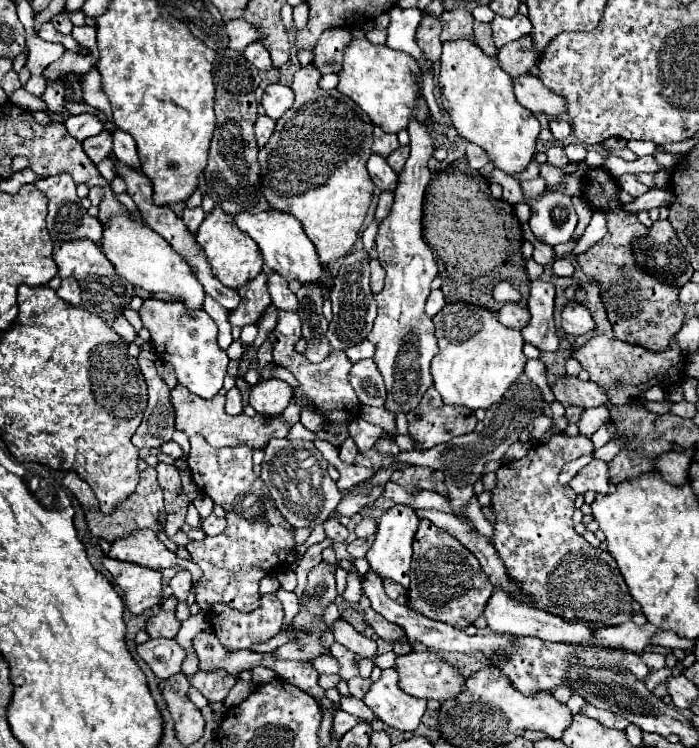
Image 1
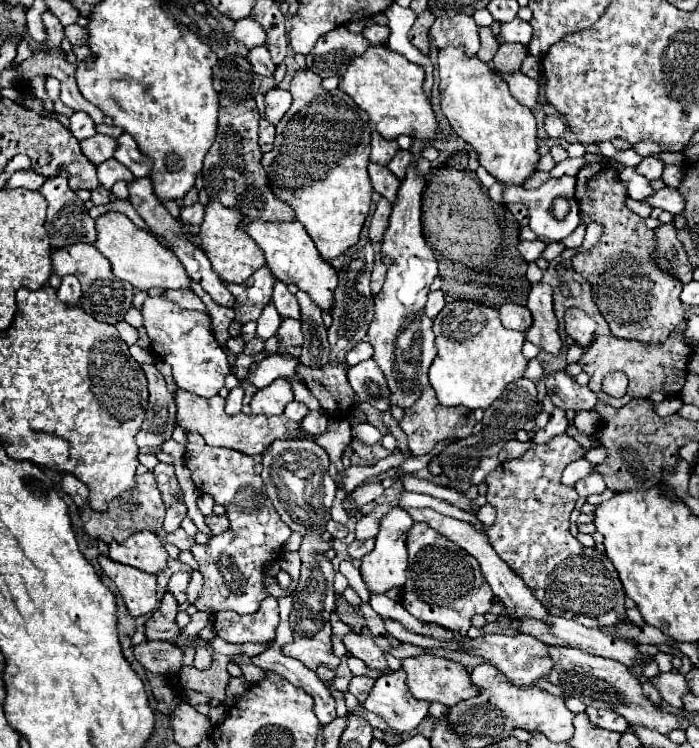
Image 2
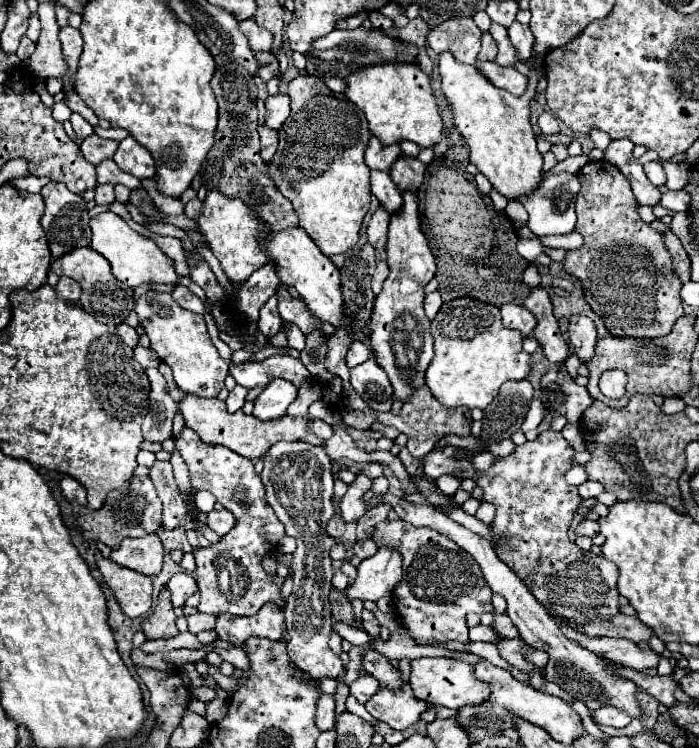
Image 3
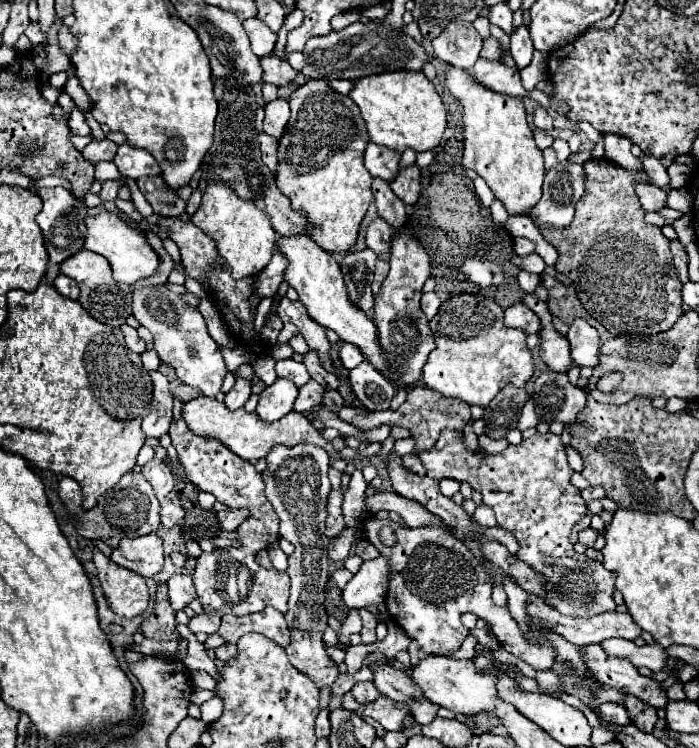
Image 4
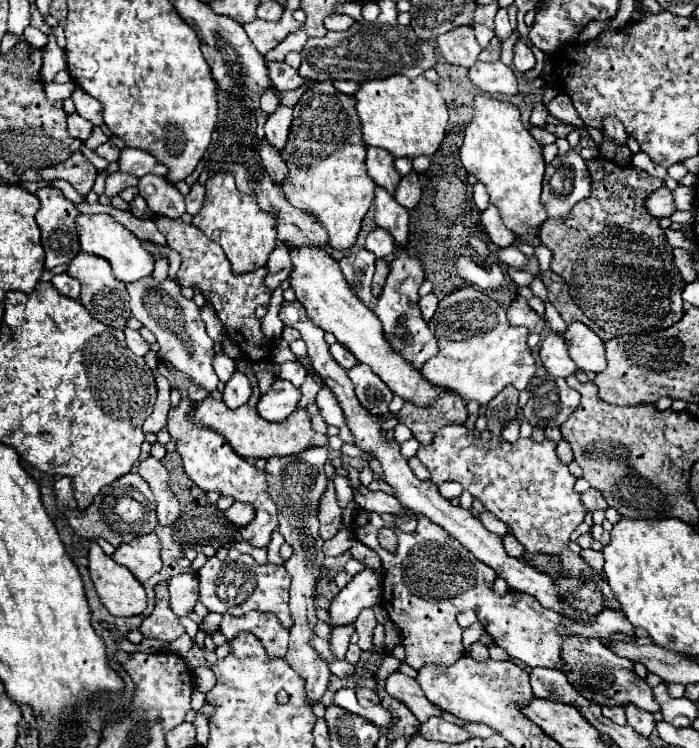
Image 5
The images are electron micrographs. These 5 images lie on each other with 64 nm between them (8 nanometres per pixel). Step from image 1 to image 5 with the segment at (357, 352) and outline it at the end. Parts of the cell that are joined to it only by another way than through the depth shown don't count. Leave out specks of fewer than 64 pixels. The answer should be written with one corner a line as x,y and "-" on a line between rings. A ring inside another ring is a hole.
336,342
336,344
330,346
330,354
332,354
332,358
334,358
342,368
346,368
346,370
350,370
352,366
358,364
356,356
352,356
352,352
348,352
348,348
344,348
340,342

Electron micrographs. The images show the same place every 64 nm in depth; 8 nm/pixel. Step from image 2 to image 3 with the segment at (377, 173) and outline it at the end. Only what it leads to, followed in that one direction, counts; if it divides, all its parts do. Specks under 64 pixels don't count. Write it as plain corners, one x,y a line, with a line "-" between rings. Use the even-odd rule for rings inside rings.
370,172
372,182
372,194
380,200
380,204
392,214
398,212
402,206
402,196
396,184
392,184
392,178
388,172

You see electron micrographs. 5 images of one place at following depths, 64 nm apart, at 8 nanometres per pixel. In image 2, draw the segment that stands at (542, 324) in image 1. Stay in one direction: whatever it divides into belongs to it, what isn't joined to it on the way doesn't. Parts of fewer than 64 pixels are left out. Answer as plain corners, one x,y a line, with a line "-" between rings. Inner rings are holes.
544,282
532,284
526,306
534,318
532,326
524,332
526,340
550,354
558,354
562,348
562,340
558,336
558,320
552,308
552,286

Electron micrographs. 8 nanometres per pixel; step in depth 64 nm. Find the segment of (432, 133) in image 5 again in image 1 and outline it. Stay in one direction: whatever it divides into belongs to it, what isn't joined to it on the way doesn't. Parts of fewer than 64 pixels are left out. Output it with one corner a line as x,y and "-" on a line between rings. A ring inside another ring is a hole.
350,28
352,40
348,42
348,48
344,48
344,64
338,72
338,90
352,98
374,124
382,126
384,132
400,132
408,126
408,116
416,114
418,120
428,118
428,108
424,100
420,100
420,88
418,88
418,62
406,54
388,48
386,44
372,44
366,38
366,32
360,28

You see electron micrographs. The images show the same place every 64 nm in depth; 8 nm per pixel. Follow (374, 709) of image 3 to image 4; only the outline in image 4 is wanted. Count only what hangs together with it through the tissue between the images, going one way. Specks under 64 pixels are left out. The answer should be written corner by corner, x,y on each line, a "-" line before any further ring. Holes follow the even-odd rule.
346,694
344,696
344,708
358,710
360,714
372,716
376,722
383,726
384,730
402,730
404,720
412,716
408,702
396,702
396,700
390,700
384,694
380,695
376,702
366,704
366,706
356,704
352,694

